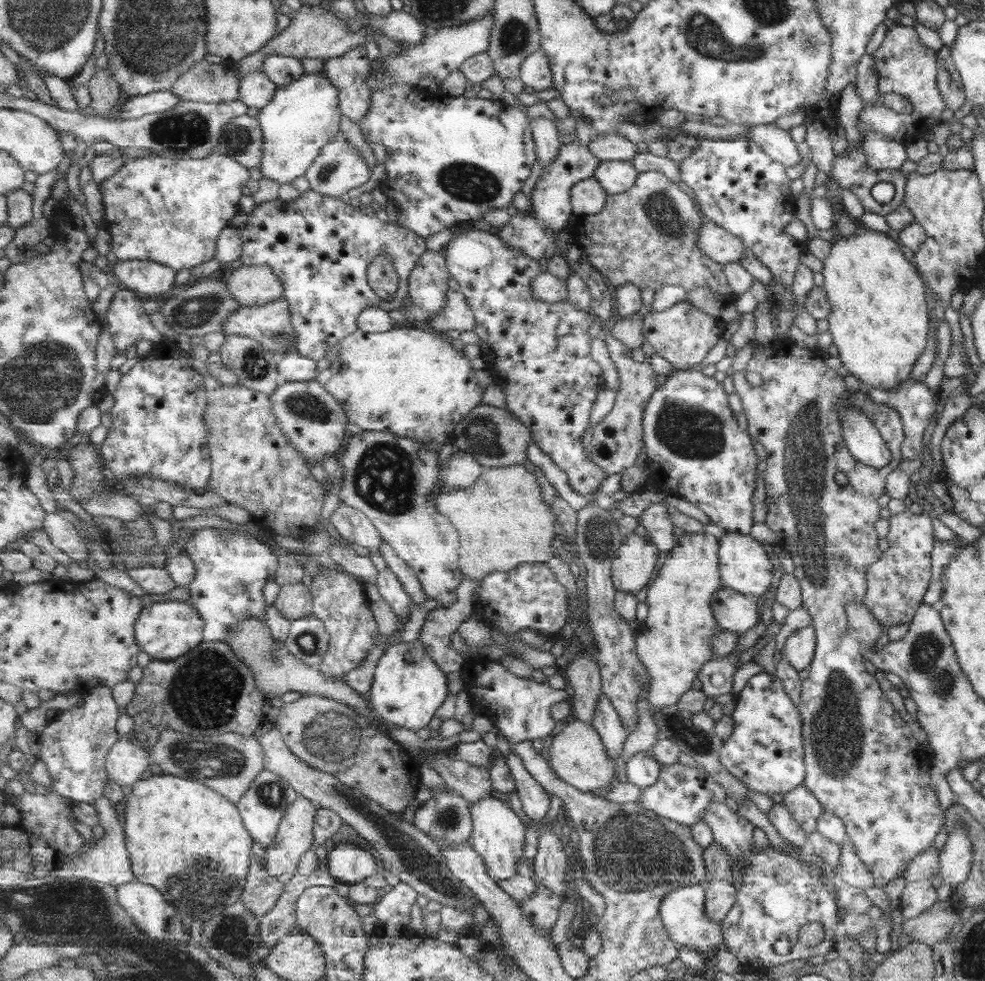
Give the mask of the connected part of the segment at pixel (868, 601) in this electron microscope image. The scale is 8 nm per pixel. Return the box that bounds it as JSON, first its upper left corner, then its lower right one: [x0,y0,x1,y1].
[862,504,934,630]

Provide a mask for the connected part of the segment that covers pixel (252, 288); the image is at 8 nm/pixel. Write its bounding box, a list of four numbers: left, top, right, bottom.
[225,264,285,307]

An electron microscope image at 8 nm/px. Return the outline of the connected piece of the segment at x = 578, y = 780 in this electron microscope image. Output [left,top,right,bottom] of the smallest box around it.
[546,720,615,793]

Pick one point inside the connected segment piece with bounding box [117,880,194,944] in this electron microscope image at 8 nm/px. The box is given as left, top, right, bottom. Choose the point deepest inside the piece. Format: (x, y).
(151, 911)

